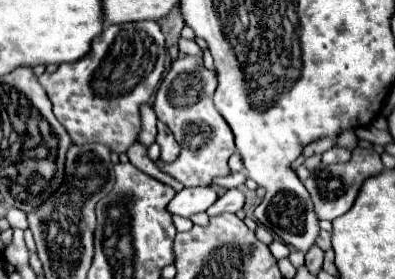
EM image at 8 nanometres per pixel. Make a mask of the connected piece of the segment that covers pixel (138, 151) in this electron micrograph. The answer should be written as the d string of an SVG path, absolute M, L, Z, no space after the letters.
M141 143L131 145L129 151L127 151L127 155L129 155L129 161L131 161L139 171L143 171L143 173L151 175L153 179L157 179L157 181L173 187L175 191L181 191L181 189L183 189L183 185L181 185L177 179L167 177L167 173L159 171L159 167L155 165L155 161L151 161L151 159L147 157L147 147L145 147L145 145L141 145Z

